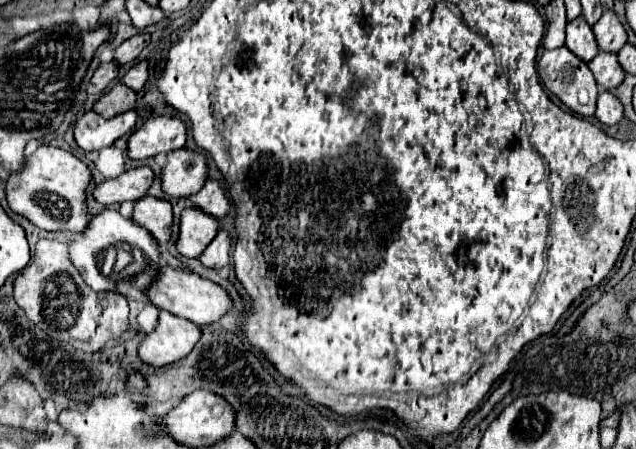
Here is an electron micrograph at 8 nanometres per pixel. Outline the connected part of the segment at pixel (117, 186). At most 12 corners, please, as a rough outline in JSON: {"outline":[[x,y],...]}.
{"outline":[[137,167],[93,189],[101,205],[137,201],[153,183],[149,167]]}

